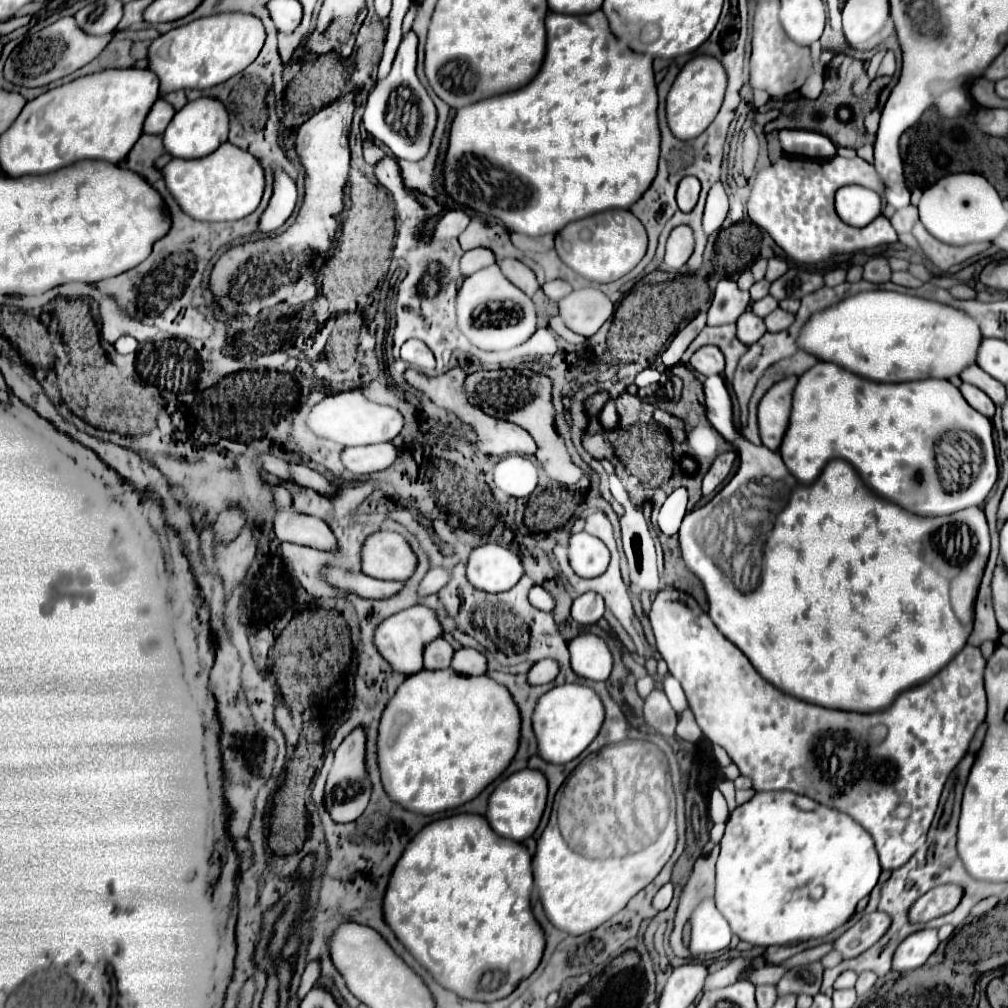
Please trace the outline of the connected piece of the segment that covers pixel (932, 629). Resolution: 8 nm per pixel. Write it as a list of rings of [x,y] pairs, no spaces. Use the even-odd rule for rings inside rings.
[[[830,460],[814,484],[798,484],[792,490],[790,502],[774,522],[774,534],[766,540],[764,582],[754,592],[742,594],[730,586],[706,552],[692,558],[684,552],[684,562],[704,584],[710,602],[708,614],[716,628],[748,656],[762,678],[810,704],[868,714],[884,710],[904,690],[930,680],[966,646],[970,628],[962,626],[950,608],[950,580],[962,568],[982,576],[988,554],[990,534],[982,508],[966,508],[938,518],[914,516],[866,488],[846,460]],[[950,522],[970,528],[970,556],[958,570],[946,566],[944,552],[932,542],[938,526]]]

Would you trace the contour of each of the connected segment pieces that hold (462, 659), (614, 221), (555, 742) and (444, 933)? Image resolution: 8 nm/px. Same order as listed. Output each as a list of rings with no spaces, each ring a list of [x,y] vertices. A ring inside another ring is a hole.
[[[460,648],[456,654],[454,654],[454,660],[452,660],[452,668],[458,672],[458,674],[466,674],[466,676],[480,676],[480,674],[486,674],[488,670],[488,662],[486,662],[486,656],[474,648]]]
[[[606,210],[584,220],[576,220],[556,234],[556,250],[562,262],[580,276],[598,284],[614,282],[626,276],[644,258],[646,248],[646,230],[642,222],[638,222],[638,218],[634,218],[634,214],[628,210]]]
[[[562,684],[548,690],[534,710],[532,728],[538,738],[540,756],[550,764],[568,764],[580,756],[598,736],[604,722],[604,706],[598,694],[584,684]]]
[[[458,814],[458,816],[448,816],[448,818],[440,818],[432,824],[428,824],[426,828],[420,830],[420,834],[416,834],[410,844],[406,846],[402,858],[398,860],[388,890],[386,890],[386,898],[384,898],[384,918],[388,922],[388,926],[394,930],[394,934],[398,936],[398,940],[410,950],[410,954],[428,970],[432,972],[432,976],[448,990],[454,990],[458,996],[462,998],[470,998],[470,1000],[482,1000],[482,1002],[492,1002],[492,1000],[500,1000],[504,996],[508,996],[518,982],[522,982],[524,978],[528,978],[540,964],[542,954],[544,954],[544,930],[542,926],[536,922],[534,914],[532,914],[532,902],[536,898],[534,894],[534,874],[532,874],[532,860],[534,860],[536,852],[531,855],[528,848],[522,842],[510,842],[508,838],[498,838],[498,834],[494,834],[494,830],[490,830],[490,826],[486,826],[486,818],[478,816],[478,814]],[[486,972],[502,972],[504,974],[504,982],[502,988],[496,988],[490,992],[482,990],[482,978]]]

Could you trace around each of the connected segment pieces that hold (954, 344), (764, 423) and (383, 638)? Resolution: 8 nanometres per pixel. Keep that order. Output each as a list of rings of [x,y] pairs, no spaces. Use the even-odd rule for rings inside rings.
[[[860,292],[850,296],[822,312],[816,312],[800,332],[798,338],[800,350],[824,360],[834,362],[858,376],[876,380],[876,382],[908,382],[924,378],[952,378],[958,376],[966,366],[976,364],[978,346],[982,342],[982,332],[974,318],[966,312],[950,308],[946,304],[908,296],[900,292]]]
[[[788,376],[776,382],[762,398],[758,406],[758,426],[762,444],[770,450],[778,450],[788,428],[790,408],[792,408],[792,392],[798,382],[798,376]]]
[[[416,604],[408,610],[402,610],[394,614],[392,618],[384,620],[374,634],[374,644],[380,650],[380,654],[392,664],[394,670],[402,674],[416,674],[422,670],[422,648],[426,648],[426,642],[432,642],[434,638],[442,636],[442,624],[436,616],[436,612],[424,604]]]

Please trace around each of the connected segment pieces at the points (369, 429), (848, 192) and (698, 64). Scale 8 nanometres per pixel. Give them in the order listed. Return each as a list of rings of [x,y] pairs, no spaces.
[[[350,390],[350,392],[326,396],[320,404],[316,404],[308,416],[308,424],[314,428],[316,434],[334,440],[338,444],[366,446],[366,444],[394,440],[404,426],[404,416],[392,406],[384,406],[368,400],[362,394],[362,390]]]
[[[842,186],[836,192],[836,212],[850,226],[862,228],[870,224],[880,216],[880,210],[880,196],[874,190],[864,186]]]
[[[694,56],[690,62],[684,64],[666,98],[668,126],[674,136],[678,136],[680,140],[690,140],[702,134],[706,126],[710,126],[722,106],[726,80],[726,70],[714,56]]]

